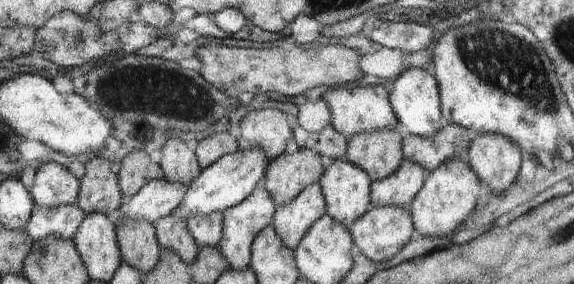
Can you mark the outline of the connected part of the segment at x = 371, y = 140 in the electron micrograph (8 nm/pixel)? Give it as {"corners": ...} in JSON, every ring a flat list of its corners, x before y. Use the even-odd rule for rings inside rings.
{"corners":[[379,129,350,136,347,161,366,171,372,182,385,179,402,164,402,140,401,133,395,129]]}

